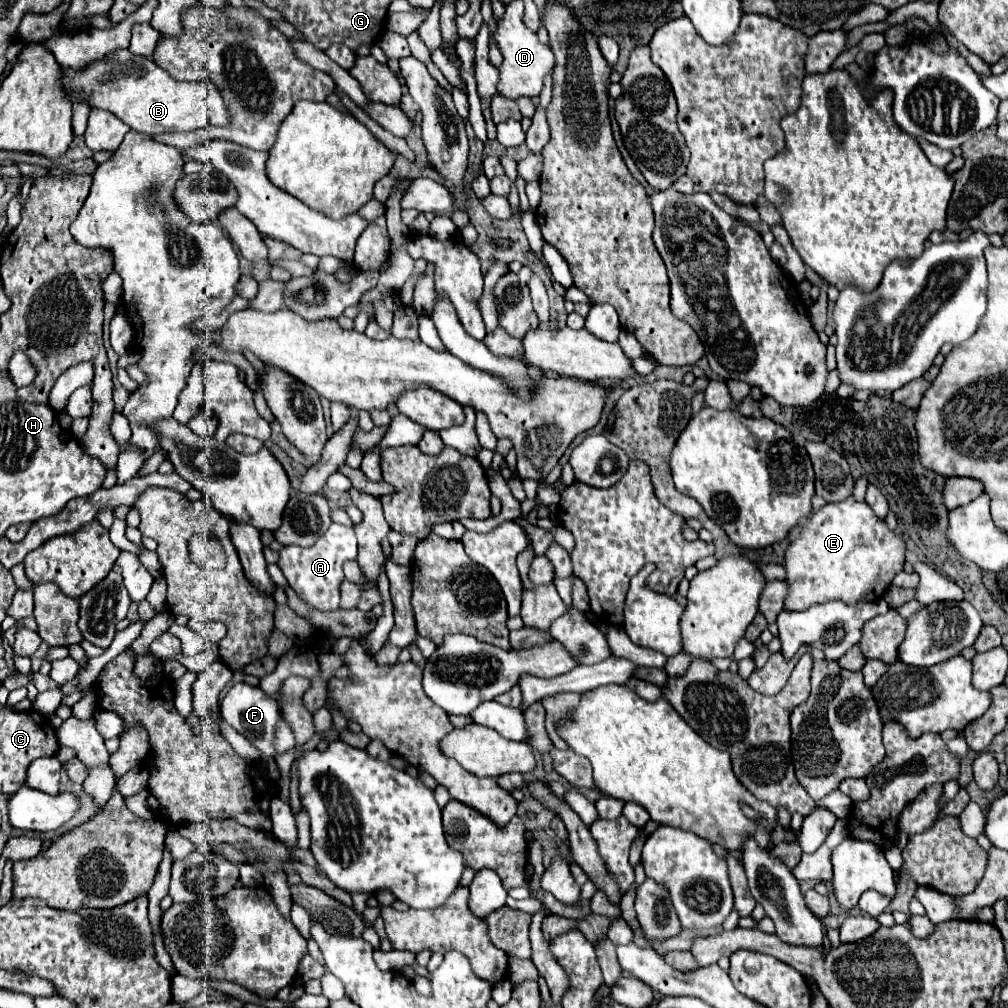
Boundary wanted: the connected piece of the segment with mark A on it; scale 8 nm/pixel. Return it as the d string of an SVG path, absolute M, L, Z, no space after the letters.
M332 524L324 536L318 538L318 542L310 548L302 546L284 546L280 550L280 570L284 572L288 584L296 590L296 594L308 602L310 606L322 610L322 612L332 612L340 608L340 584L344 580L342 564L346 560L356 560L356 536L352 528Z

